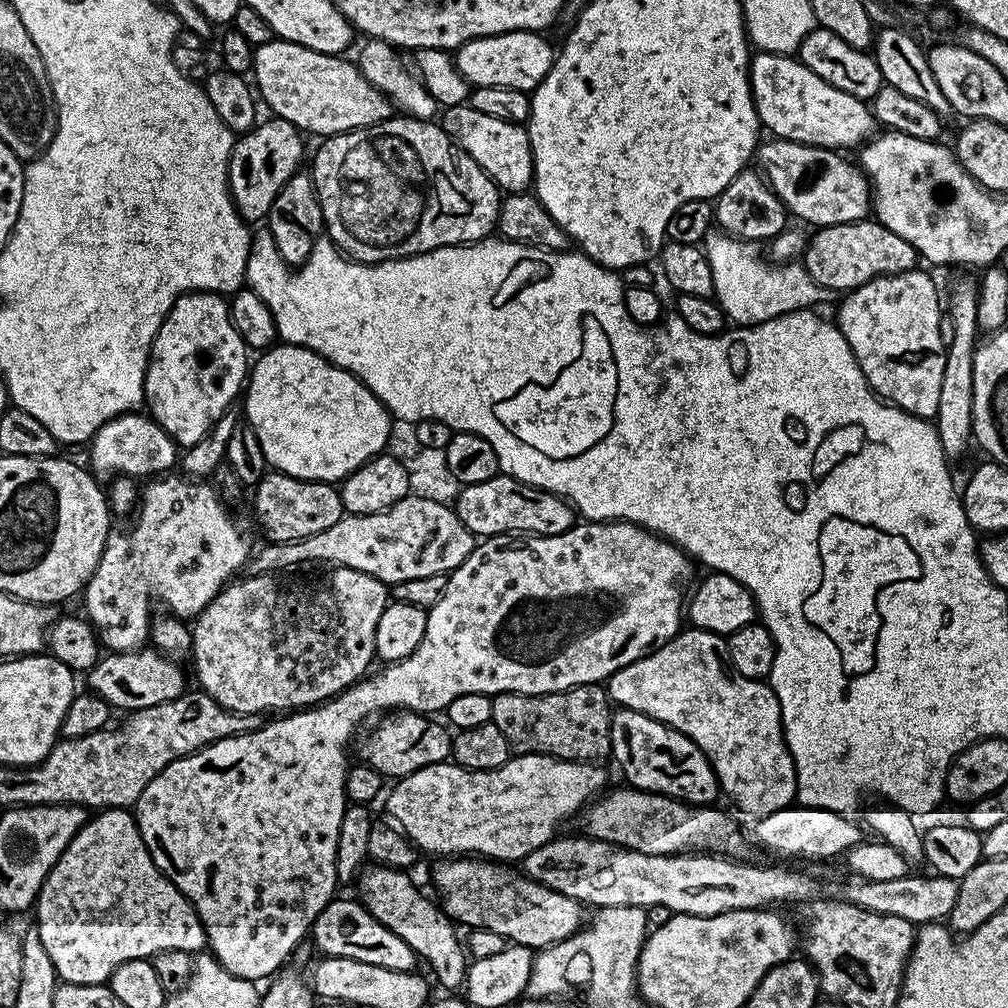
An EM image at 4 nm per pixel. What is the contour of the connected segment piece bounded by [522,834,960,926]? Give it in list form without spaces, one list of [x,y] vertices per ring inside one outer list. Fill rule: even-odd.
[[[563,834],[557,835],[550,842],[546,842],[542,846],[538,846],[538,850],[534,850],[530,855],[525,856],[522,861],[522,872],[523,875],[530,877],[532,880],[536,880],[542,886],[546,886],[550,890],[554,890],[558,894],[566,894],[566,898],[574,898],[575,900],[579,900],[581,905],[589,906],[588,904],[592,904],[591,907],[593,909],[597,908],[613,908],[614,906],[638,906],[639,908],[647,910],[652,906],[658,906],[661,904],[662,906],[668,906],[672,913],[674,914],[690,914],[691,916],[713,916],[714,914],[722,914],[723,912],[733,912],[734,910],[746,910],[747,908],[758,908],[761,910],[767,909],[769,906],[780,906],[776,904],[793,904],[793,906],[804,903],[807,900],[841,900],[842,902],[850,902],[854,906],[862,906],[862,910],[874,910],[874,914],[894,914],[894,918],[906,918],[906,922],[910,922],[911,924],[915,924],[917,926],[923,926],[925,924],[939,924],[941,922],[947,921],[948,915],[954,910],[954,902],[958,899],[958,890],[960,889],[959,880],[951,880],[950,878],[946,878],[945,876],[937,876],[935,874],[927,874],[928,876],[915,876],[915,874],[909,874],[903,876],[902,878],[894,878],[890,882],[874,882],[873,880],[861,880],[859,879],[857,882],[852,882],[856,884],[834,884],[832,882],[825,883],[822,880],[815,880],[812,876],[807,876],[804,872],[786,872],[782,868],[775,868],[772,864],[743,864],[740,860],[732,860],[736,858],[729,858],[724,854],[677,854],[674,856],[655,856],[654,854],[642,854],[641,852],[635,852],[634,850],[630,850],[629,848],[619,848],[616,844],[607,844],[606,842],[602,842],[601,840],[593,840],[591,836],[587,834],[579,834],[580,836],[563,836]]]

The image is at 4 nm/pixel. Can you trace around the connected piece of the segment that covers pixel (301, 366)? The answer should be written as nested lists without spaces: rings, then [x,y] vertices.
[[[280,342],[267,350],[261,351],[257,356],[260,357],[257,360],[255,357],[254,363],[251,365],[246,377],[246,387],[242,392],[242,404],[244,400],[243,419],[254,430],[254,434],[258,434],[258,442],[262,445],[262,454],[266,458],[266,462],[275,471],[284,472],[288,476],[293,476],[299,480],[317,480],[323,484],[336,484],[337,482],[344,481],[351,472],[358,470],[367,460],[373,460],[388,448],[393,417],[379,398],[353,372],[348,372],[345,368],[339,368],[331,360],[322,358],[316,352],[302,347],[301,344],[285,344]]]

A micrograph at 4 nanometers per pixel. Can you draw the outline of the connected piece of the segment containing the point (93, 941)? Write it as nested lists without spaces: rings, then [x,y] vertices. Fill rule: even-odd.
[[[106,808],[97,811],[93,816],[96,817],[93,820],[91,817],[77,830],[76,837],[68,843],[64,853],[60,855],[58,862],[44,879],[44,884],[40,888],[40,895],[37,896],[34,905],[34,913],[36,912],[34,931],[42,938],[42,946],[46,946],[46,954],[50,954],[50,962],[54,962],[57,977],[65,984],[108,984],[112,979],[114,970],[118,970],[118,966],[122,966],[127,960],[146,960],[166,950],[182,950],[193,954],[203,953],[206,948],[206,941],[202,922],[196,911],[192,909],[190,901],[156,869],[156,863],[152,860],[150,850],[140,833],[140,828],[136,825],[135,815],[122,808]]]

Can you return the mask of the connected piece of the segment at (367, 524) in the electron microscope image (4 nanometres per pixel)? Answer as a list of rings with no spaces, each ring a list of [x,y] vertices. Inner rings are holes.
[[[409,494],[404,500],[399,500],[397,504],[378,514],[346,514],[338,522],[334,522],[330,530],[310,534],[310,538],[305,540],[292,540],[289,544],[265,543],[265,548],[260,549],[257,554],[255,551],[246,568],[252,574],[280,574],[285,571],[283,568],[292,568],[295,564],[306,563],[307,560],[321,560],[322,563],[328,564],[327,566],[353,568],[362,574],[378,578],[383,584],[395,586],[402,582],[410,582],[410,578],[430,578],[430,574],[442,576],[452,572],[462,562],[466,562],[466,558],[477,544],[477,537],[458,519],[449,505]]]

